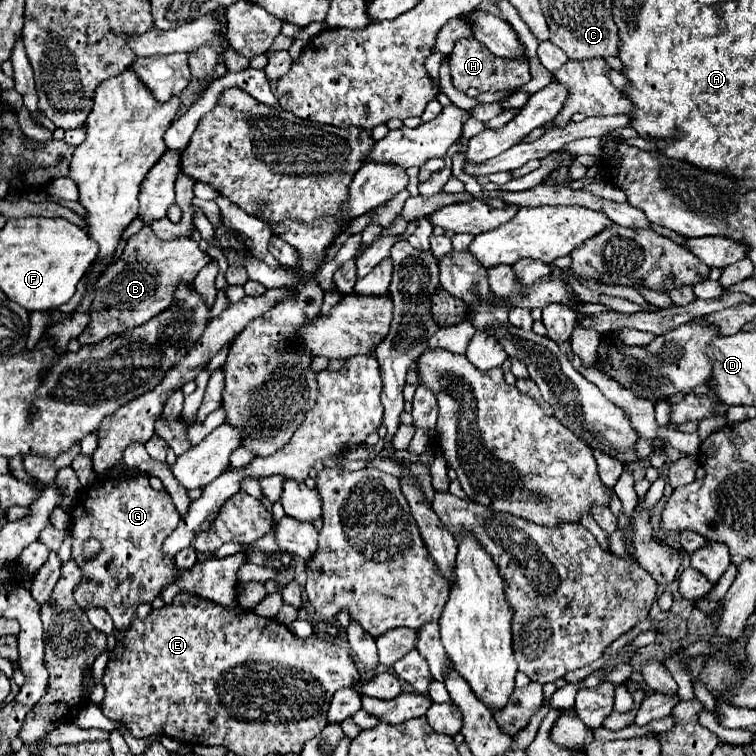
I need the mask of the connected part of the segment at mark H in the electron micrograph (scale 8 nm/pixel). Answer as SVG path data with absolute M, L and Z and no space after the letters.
M464 37L454 45L454 51L450 55L450 77L452 77L452 85L458 91L466 91L474 87L478 91L490 91L490 93L496 93L496 91L514 93L516 89L520 89L530 81L530 69L526 59L518 61L518 59L496 57L474 37Z

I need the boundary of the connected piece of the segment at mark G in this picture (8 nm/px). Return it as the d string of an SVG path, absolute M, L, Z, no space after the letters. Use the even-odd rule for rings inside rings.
M130 477L124 481L98 481L98 485L86 487L82 495L78 497L78 503L74 503L72 509L72 521L70 521L70 531L72 531L72 559L76 565L82 569L82 581L74 589L74 599L82 609L88 607L102 607L110 613L114 627L118 631L126 631L128 623L132 623L136 615L136 607L144 601L152 603L160 591L178 579L178 567L174 563L172 555L166 555L162 551L164 539L176 529L180 521L178 511L174 509L172 497L166 491L154 491L148 483L148 477ZM90 537L96 537L102 543L102 551L98 553L96 559L86 561L82 557L82 545Z

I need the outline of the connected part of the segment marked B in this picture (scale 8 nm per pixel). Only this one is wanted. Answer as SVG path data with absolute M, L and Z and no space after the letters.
M142 227L136 235L128 239L128 245L124 247L122 255L116 259L116 263L106 267L106 275L96 285L96 299L90 307L90 325L88 329L78 337L82 345L98 343L110 335L124 333L136 325L146 323L148 319L160 315L162 311L170 309L174 301L174 291L178 285L192 287L194 277L204 269L208 263L212 263L212 257L198 247L196 241L190 241L188 237L178 237L172 241L156 239L154 231L150 227Z

